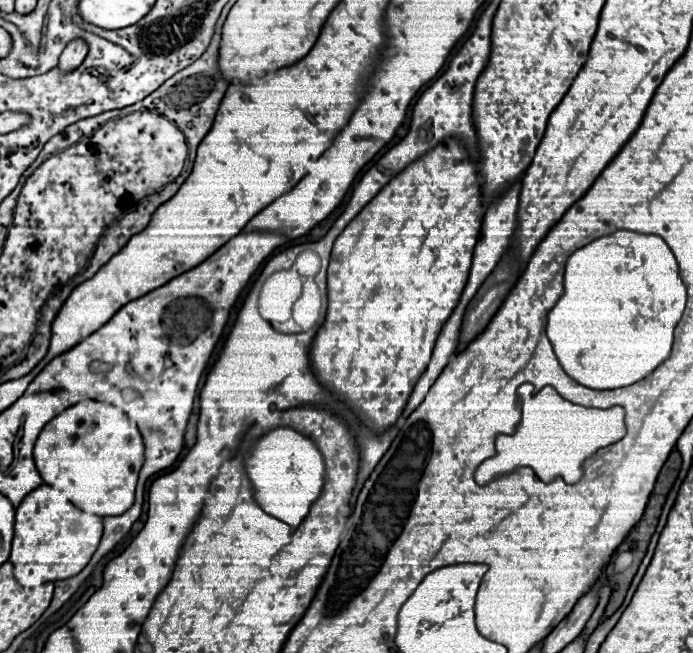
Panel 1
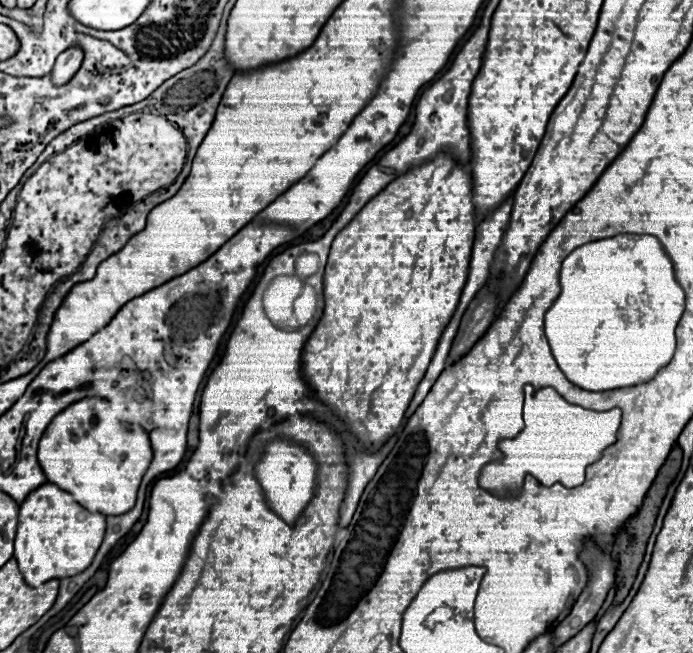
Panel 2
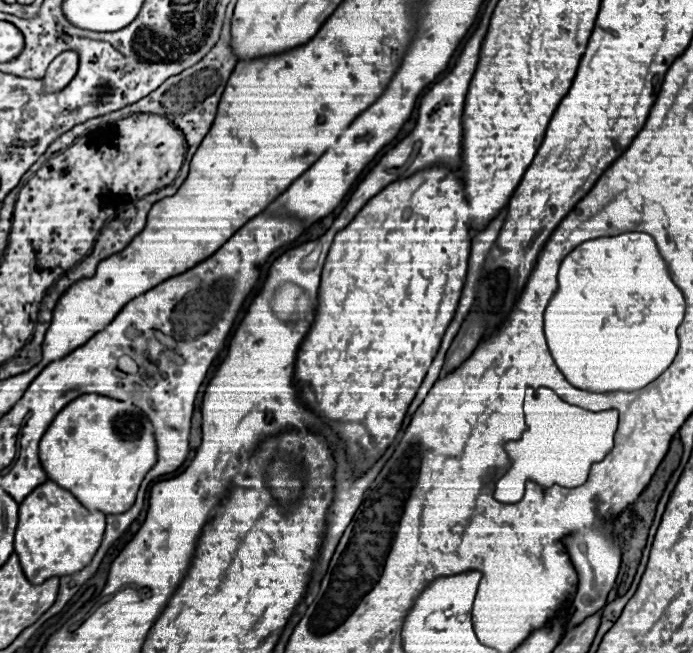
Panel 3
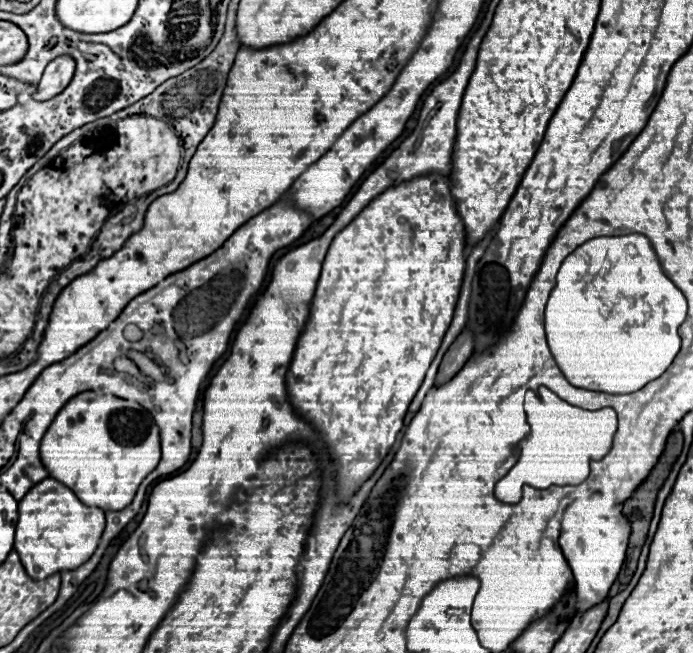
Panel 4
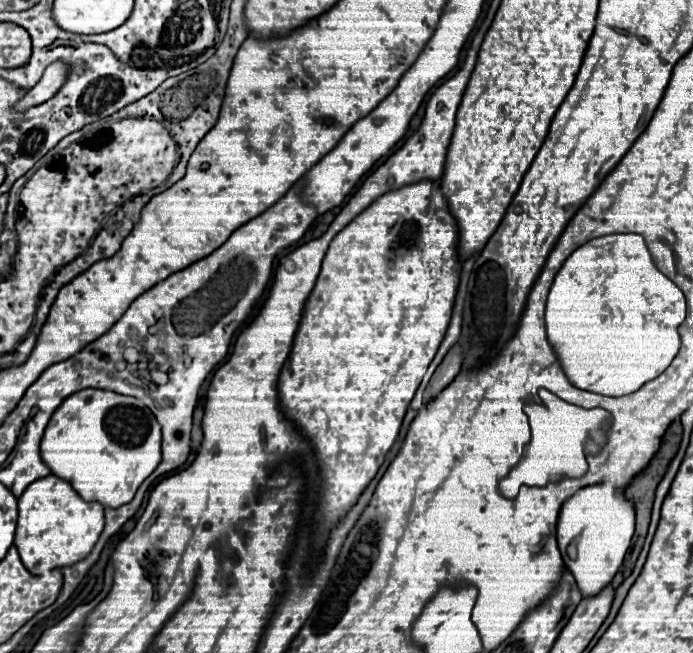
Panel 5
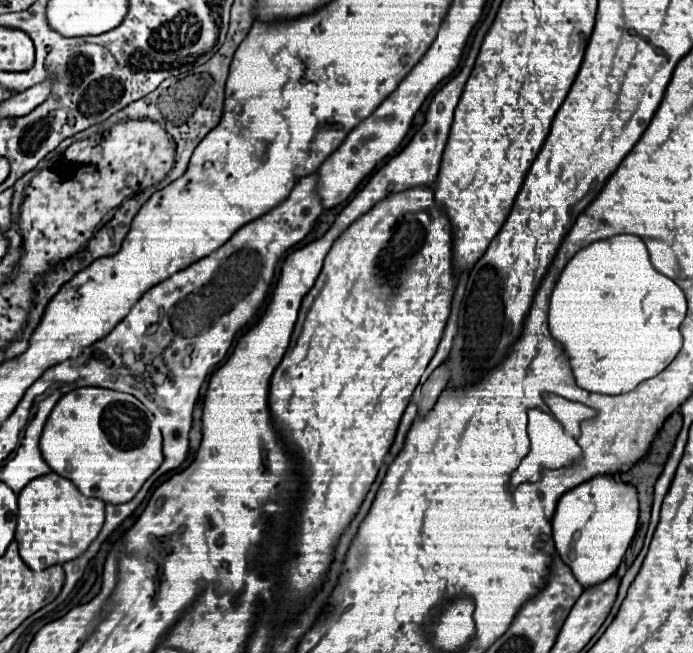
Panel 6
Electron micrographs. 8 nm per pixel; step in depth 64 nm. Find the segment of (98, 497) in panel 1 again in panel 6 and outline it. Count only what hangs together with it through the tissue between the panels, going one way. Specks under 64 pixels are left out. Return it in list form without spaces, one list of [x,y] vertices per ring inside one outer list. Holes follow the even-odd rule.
[[[94,386],[76,388],[56,402],[44,424],[40,448],[52,472],[60,472],[60,476],[68,476],[68,480],[72,480],[84,496],[96,496],[110,504],[112,502],[124,504],[132,500],[136,492],[142,488],[142,484],[158,470],[158,466],[164,460],[162,434],[152,412],[132,394],[124,394],[108,388],[94,388]]]

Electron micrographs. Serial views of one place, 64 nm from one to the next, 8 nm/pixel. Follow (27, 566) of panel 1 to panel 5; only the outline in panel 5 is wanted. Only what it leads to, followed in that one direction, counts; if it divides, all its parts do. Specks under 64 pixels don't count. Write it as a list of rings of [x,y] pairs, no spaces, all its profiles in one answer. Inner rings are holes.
[[[44,476],[32,482],[18,498],[18,526],[14,546],[20,552],[24,566],[32,574],[44,574],[64,564],[82,560],[96,544],[104,528],[104,506],[86,502],[78,492],[58,476]]]

